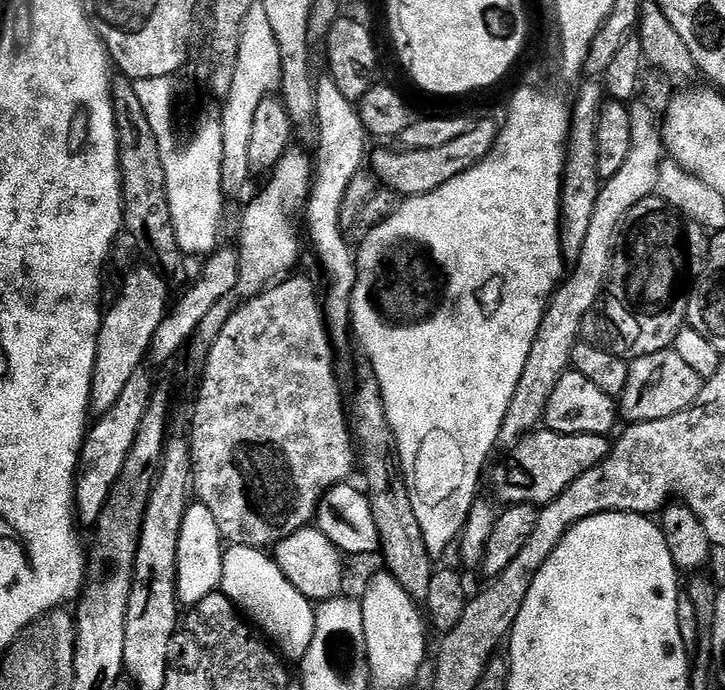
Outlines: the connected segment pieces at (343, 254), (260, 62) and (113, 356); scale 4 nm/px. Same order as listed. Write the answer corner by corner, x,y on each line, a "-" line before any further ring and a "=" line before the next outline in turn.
324,74
321,75
322,78
318,80
316,84
316,135
314,137
314,144
317,144
316,152
314,151
314,175
312,177
312,189
310,190
310,194
308,195
308,202
306,205
306,217
308,216
308,236
306,232
306,240
312,243
312,248
316,251
316,256
320,259
320,264
322,267
328,271
328,289
323,289
322,292
322,307
324,309
324,322
328,325
328,334
332,338
333,341
339,342
340,339
343,338
344,335
349,335
350,327
352,325
352,295
354,294
354,282
356,281
356,258
354,255
353,245
348,245
348,240
346,237
346,230
342,226
342,198
346,196
346,189
350,186
350,182
356,175
360,173
360,171
365,167
366,157
369,155
370,147
368,148
368,143
370,143
370,137
368,131
366,130
366,126
362,122
360,118
360,110
359,107
354,103
350,98
346,98
346,94
342,94
342,90
338,90
338,86
334,86
334,82
332,81
332,77
=
256,3
242,22
242,38
238,42
238,66
234,66
234,82
230,82
230,94
223,97
224,109
218,113
222,128
223,155
222,182
225,193
240,192
254,176
250,166
250,130
254,127
254,113
262,98
273,95
279,89
282,78
282,54
270,30
266,10
=
141,266
129,274
120,288
120,297
116,305
109,307
104,314
104,321
98,334
98,350
92,375
91,411
100,417
122,398
122,390
134,374
141,371
143,360
149,359
152,351
152,339
158,326
170,311
168,302
169,281
163,280
152,268

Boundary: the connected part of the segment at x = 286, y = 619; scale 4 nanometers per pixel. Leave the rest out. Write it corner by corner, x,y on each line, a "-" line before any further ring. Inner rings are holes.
241,544
225,547
219,591
275,645
285,661
303,660
306,650
310,650
310,642
314,642
316,610
313,601
294,590
290,578
282,574
265,549

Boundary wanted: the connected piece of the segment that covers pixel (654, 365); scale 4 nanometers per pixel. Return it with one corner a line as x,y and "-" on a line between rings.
674,350
646,354
631,361
628,366
626,390
618,397
618,412
625,421
641,424
654,422
658,418
670,418
686,410
698,398
704,388
700,375

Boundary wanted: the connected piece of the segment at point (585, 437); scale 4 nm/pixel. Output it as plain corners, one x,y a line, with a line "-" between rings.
537,430
520,439
520,443
511,449
504,469
496,476
496,496
501,505
534,504
543,506
558,498
574,478
586,474
598,462
608,457
610,440
608,436
594,434
574,434
563,436
561,432

